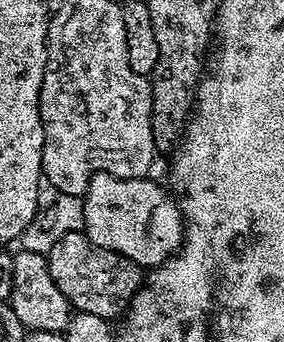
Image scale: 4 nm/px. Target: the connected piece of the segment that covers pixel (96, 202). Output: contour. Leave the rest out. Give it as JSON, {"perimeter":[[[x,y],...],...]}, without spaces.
{"perimeter":[[[95,172],[82,197],[84,235],[90,238],[90,242],[94,242],[94,246],[102,246],[102,250],[114,250],[133,260],[141,269],[159,268],[180,251],[180,246],[184,242],[184,218],[175,199],[165,189],[164,192],[152,178],[118,178],[114,174]]]}

